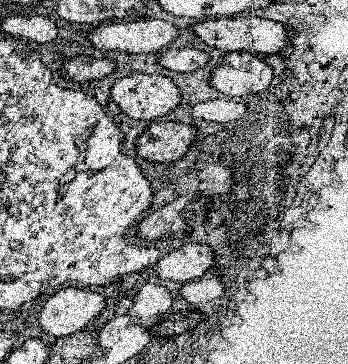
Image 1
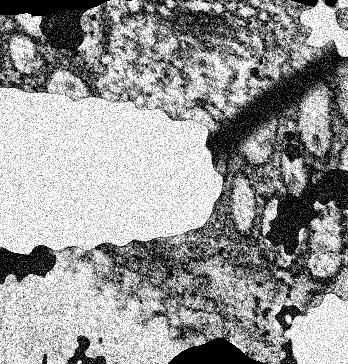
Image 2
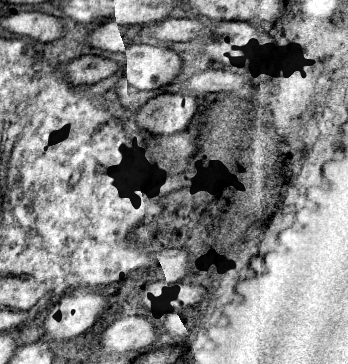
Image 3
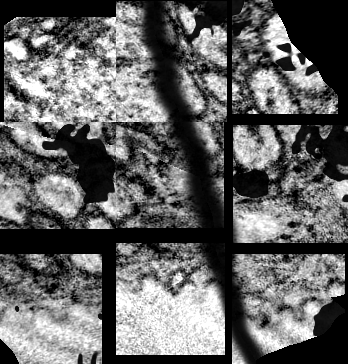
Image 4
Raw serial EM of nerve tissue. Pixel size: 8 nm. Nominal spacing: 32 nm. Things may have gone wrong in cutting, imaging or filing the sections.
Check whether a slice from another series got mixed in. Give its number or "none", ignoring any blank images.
none

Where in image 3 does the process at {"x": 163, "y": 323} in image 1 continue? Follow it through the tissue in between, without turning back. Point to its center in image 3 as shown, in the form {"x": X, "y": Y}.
{"x": 167, "y": 356}

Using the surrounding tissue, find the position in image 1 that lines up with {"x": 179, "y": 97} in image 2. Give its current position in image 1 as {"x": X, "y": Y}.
{"x": 55, "y": 210}

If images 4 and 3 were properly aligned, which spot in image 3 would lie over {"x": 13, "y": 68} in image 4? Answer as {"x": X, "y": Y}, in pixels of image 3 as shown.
{"x": 0, "y": 263}

